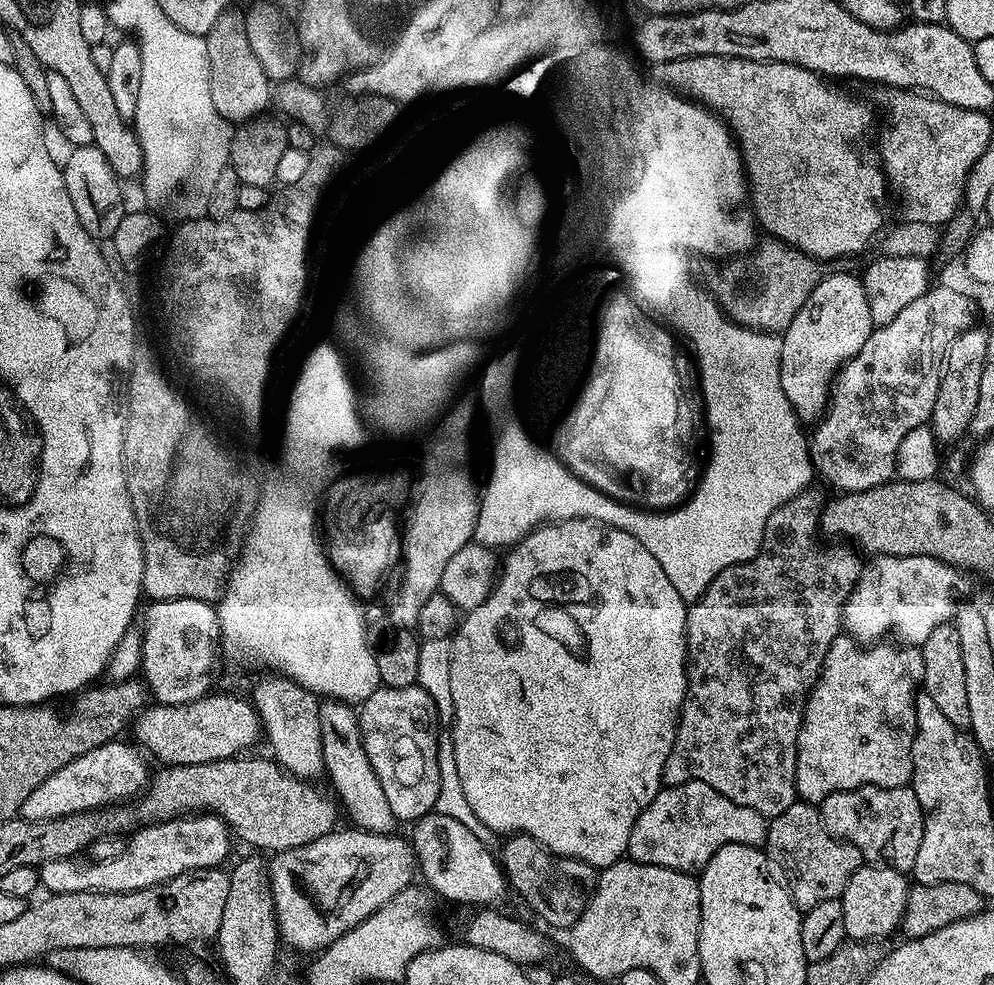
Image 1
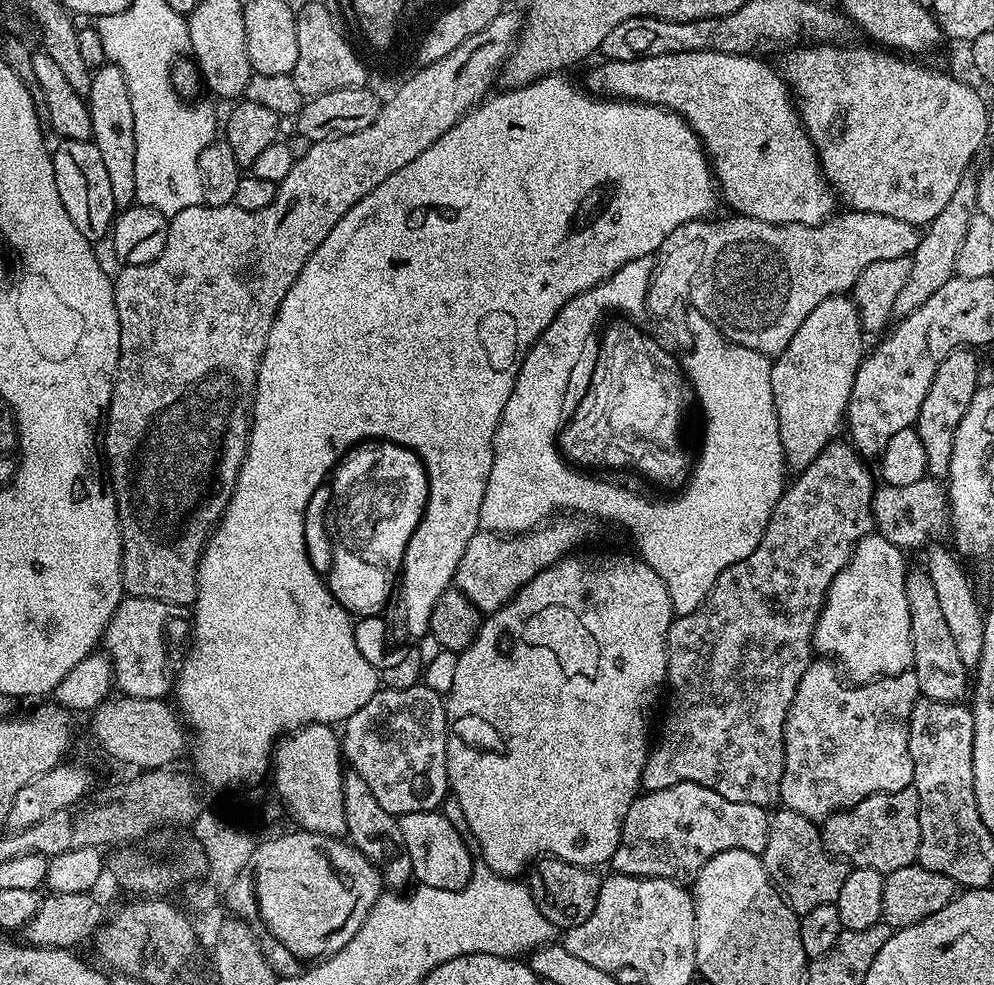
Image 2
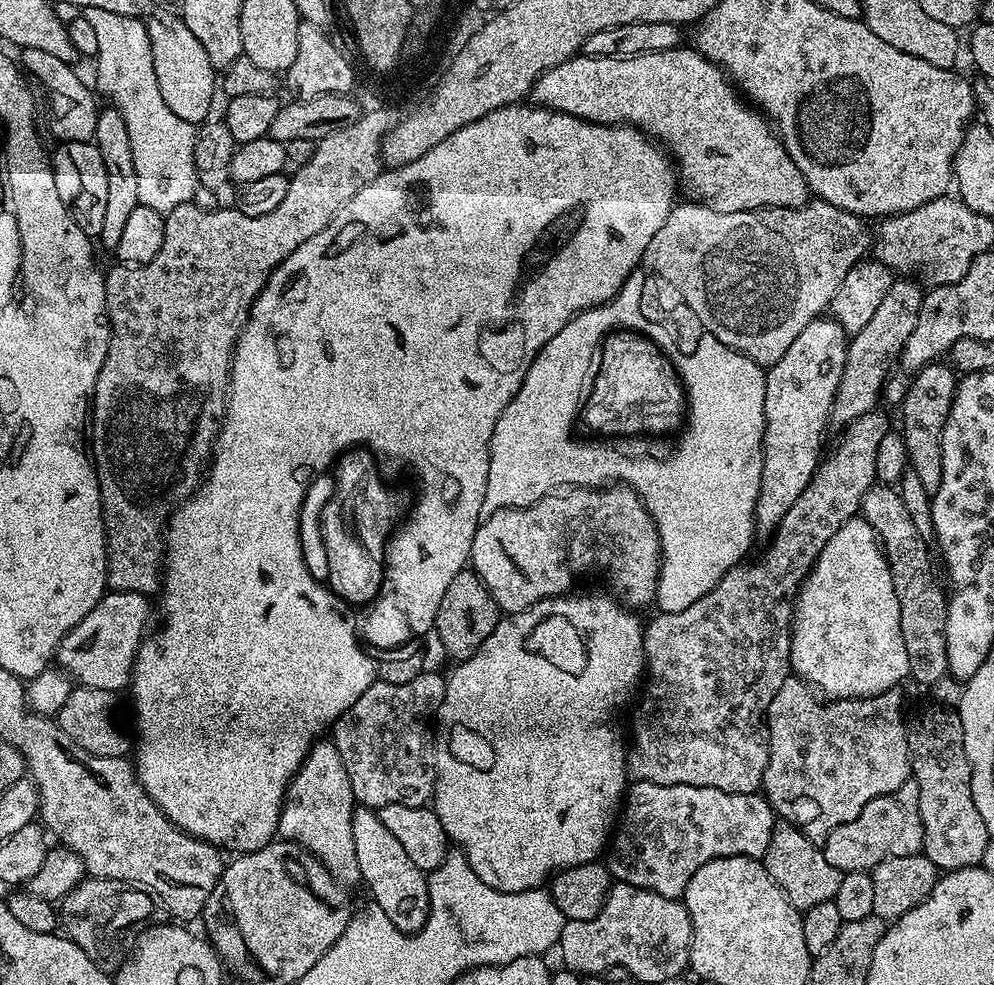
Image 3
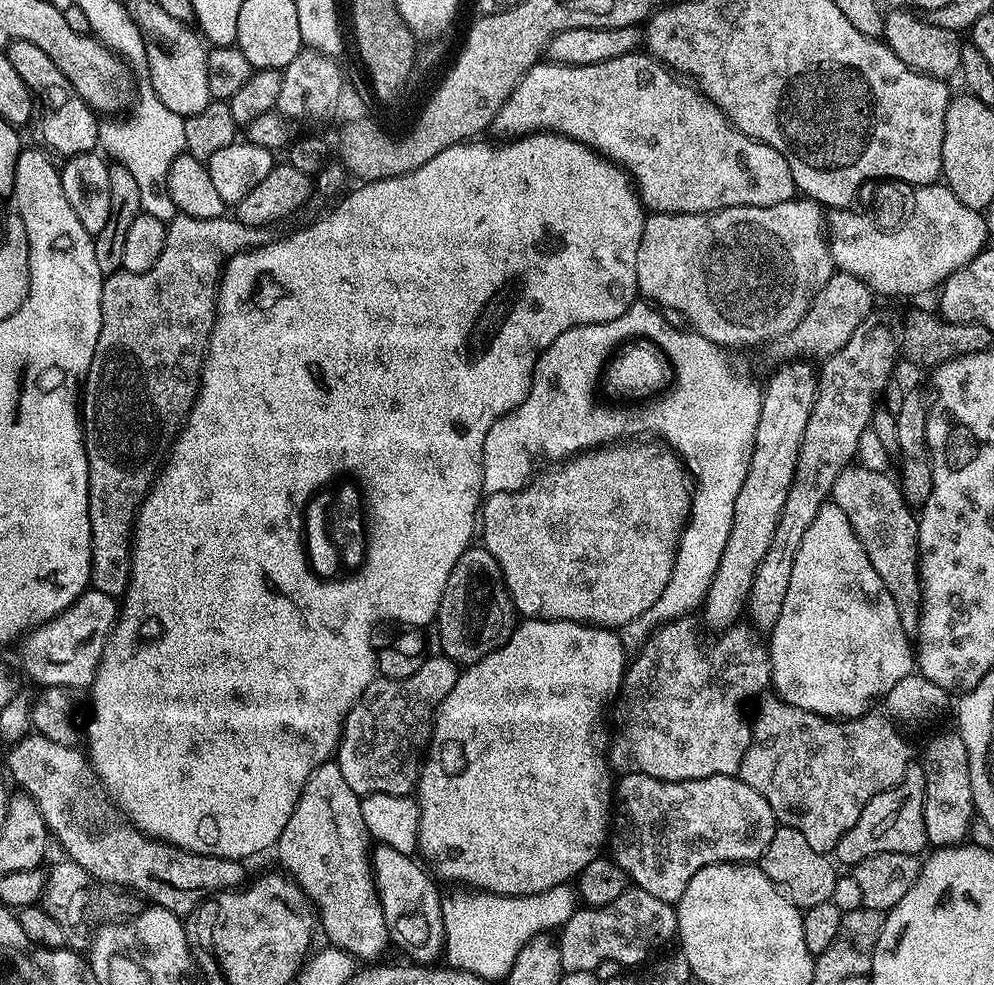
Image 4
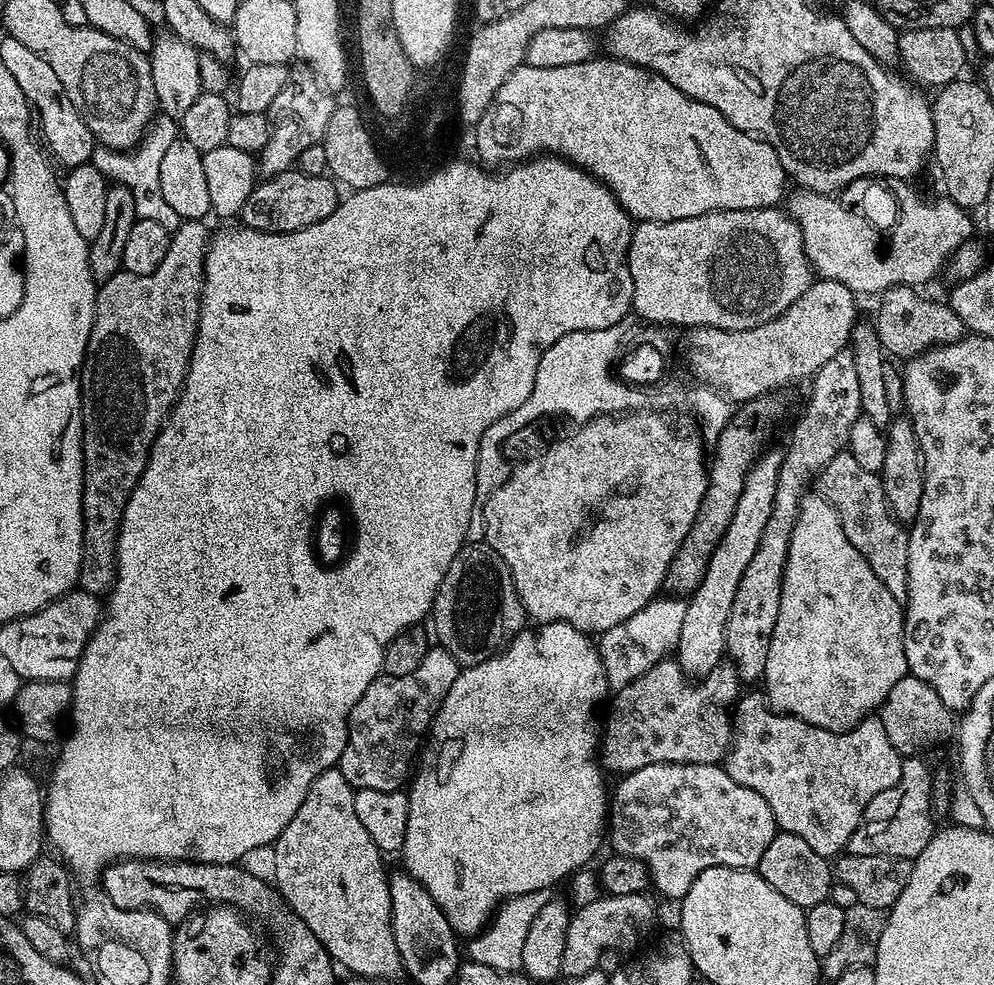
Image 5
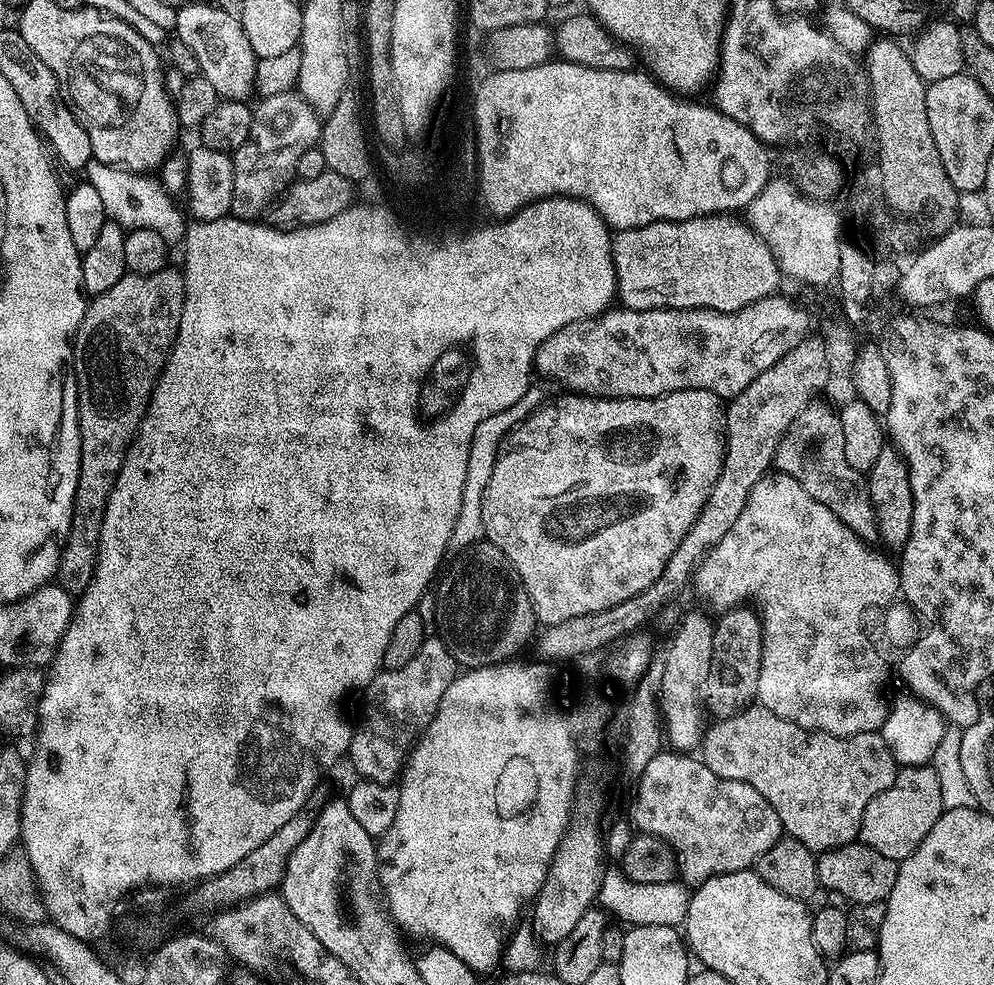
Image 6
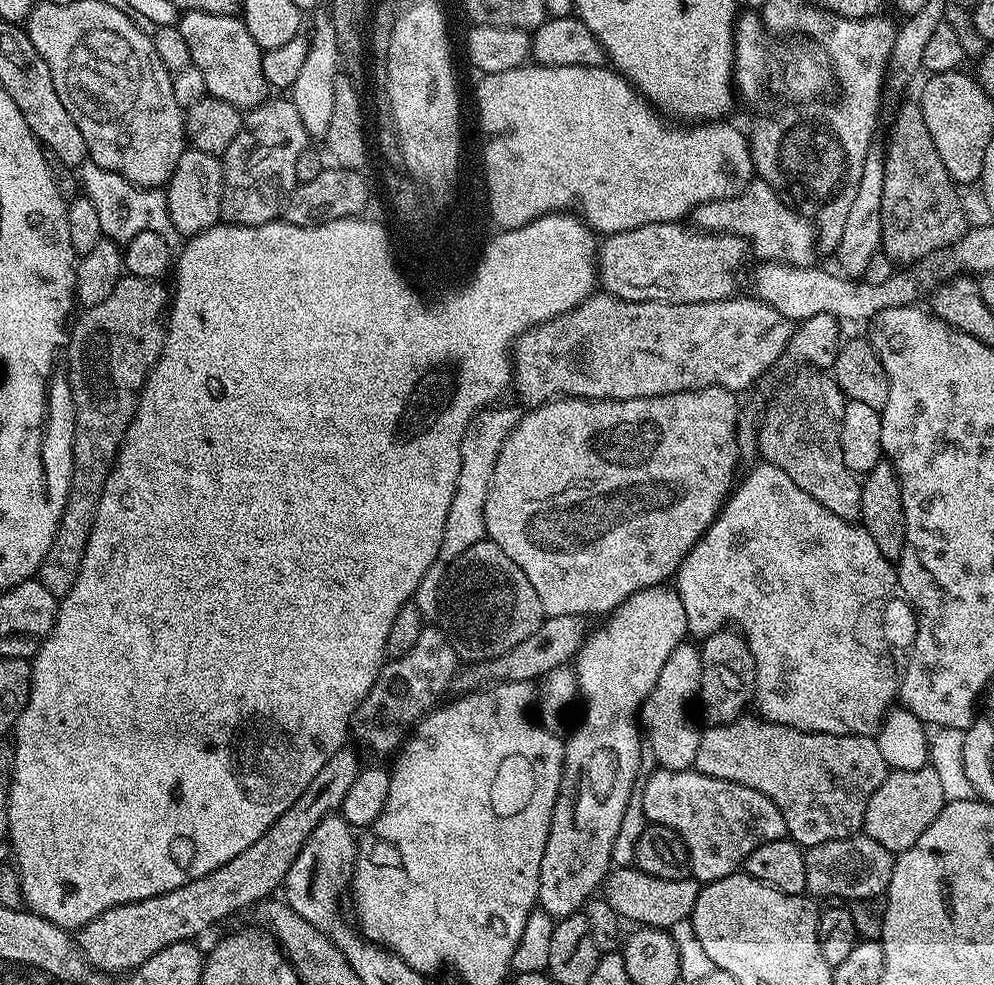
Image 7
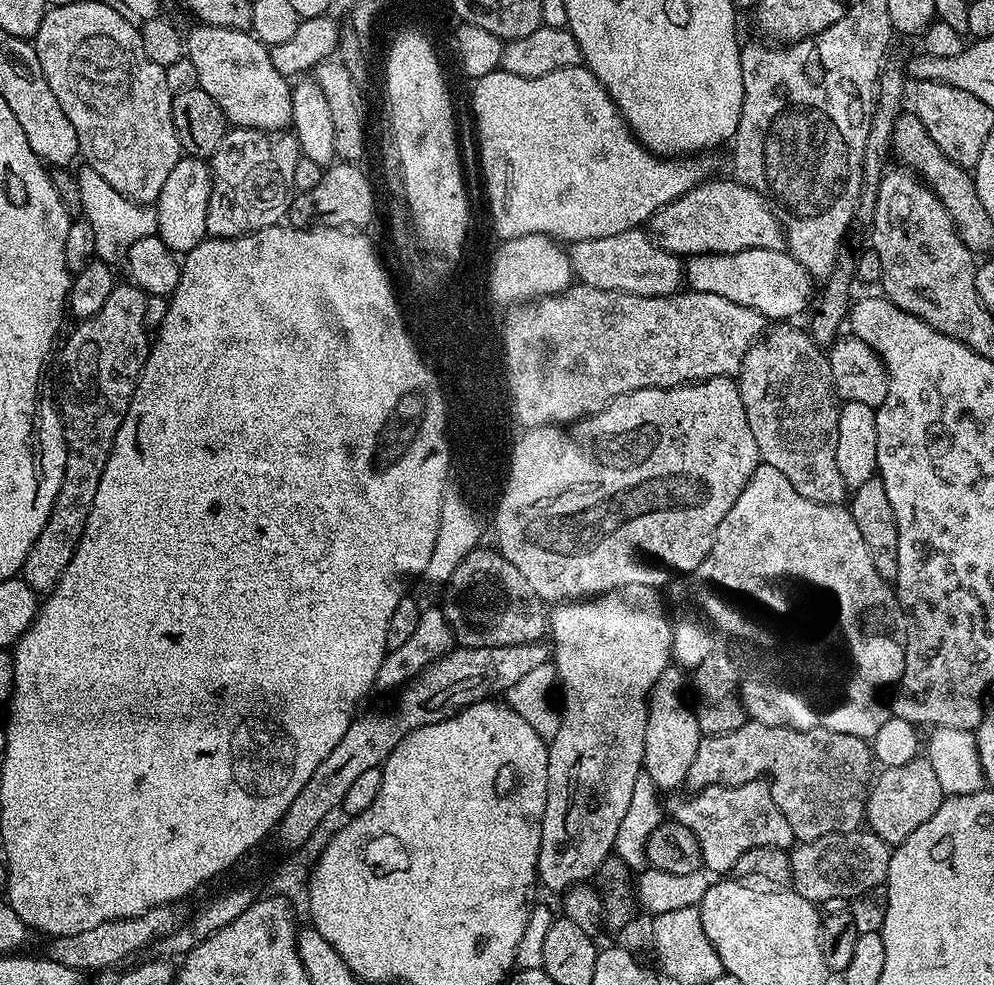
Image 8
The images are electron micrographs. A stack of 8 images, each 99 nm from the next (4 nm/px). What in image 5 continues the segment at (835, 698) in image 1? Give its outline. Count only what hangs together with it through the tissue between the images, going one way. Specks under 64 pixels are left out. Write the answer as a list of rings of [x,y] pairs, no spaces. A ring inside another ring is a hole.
[[[745,691],[734,705],[732,746],[722,767],[734,782],[738,782],[738,786],[746,786],[746,790],[754,790],[754,794],[764,799],[774,814],[779,831],[806,838],[806,843],[817,854],[839,857],[848,847],[850,834],[858,830],[866,806],[875,796],[882,794],[882,790],[890,790],[890,786],[898,782],[902,774],[902,754],[894,750],[886,726],[882,726],[878,718],[863,720],[848,732],[831,732],[796,716],[777,712],[757,692]]]

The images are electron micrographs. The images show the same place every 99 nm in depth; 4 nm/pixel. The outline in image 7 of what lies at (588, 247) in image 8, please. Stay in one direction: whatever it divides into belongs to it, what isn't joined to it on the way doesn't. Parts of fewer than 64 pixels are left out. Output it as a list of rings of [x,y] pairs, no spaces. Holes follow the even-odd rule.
[[[673,222],[671,224],[647,224],[646,226],[638,226],[634,230],[605,235],[598,244],[599,287],[609,296],[617,296],[620,300],[633,300],[634,302],[650,302],[653,300],[654,302],[666,302],[667,304],[689,304],[690,302],[710,302],[711,300],[729,299],[735,293],[732,291],[736,288],[736,271],[739,270],[740,263],[744,260],[744,252],[746,253],[745,241],[738,239],[737,236],[726,236],[714,232],[701,232],[699,230],[687,232],[683,226],[684,224],[680,222]]]

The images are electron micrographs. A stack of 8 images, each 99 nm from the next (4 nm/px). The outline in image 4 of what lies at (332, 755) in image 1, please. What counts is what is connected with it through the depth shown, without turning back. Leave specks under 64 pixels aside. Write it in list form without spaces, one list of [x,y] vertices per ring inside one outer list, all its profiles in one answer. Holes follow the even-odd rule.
[[[377,843],[371,849],[372,877],[376,893],[380,896],[382,914],[386,918],[388,939],[397,944],[412,962],[432,962],[444,950],[444,919],[440,905],[441,893],[436,893],[436,884],[419,868],[413,857],[398,854],[390,846]]]

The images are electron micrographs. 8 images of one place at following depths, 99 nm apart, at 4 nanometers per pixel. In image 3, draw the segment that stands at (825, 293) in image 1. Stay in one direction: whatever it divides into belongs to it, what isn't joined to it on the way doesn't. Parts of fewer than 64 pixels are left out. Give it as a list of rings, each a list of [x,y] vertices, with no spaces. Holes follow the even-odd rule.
[[[811,320],[806,330],[794,338],[790,350],[767,369],[762,482],[756,503],[757,533],[776,531],[782,518],[786,518],[786,510],[798,502],[798,494],[806,490],[821,462],[820,443],[824,440],[824,427],[829,427],[832,403],[846,366],[848,341],[849,337],[837,320]]]

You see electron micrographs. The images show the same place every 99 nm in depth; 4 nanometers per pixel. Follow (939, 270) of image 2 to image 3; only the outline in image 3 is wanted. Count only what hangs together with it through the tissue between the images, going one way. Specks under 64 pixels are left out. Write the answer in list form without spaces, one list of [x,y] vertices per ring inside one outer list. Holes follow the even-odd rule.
[[[893,279],[890,290],[886,290],[886,295],[876,313],[870,317],[870,322],[866,322],[862,330],[851,333],[846,366],[842,370],[842,378],[838,382],[838,390],[832,403],[830,420],[833,425],[846,426],[854,422],[854,418],[873,411],[879,405],[876,403],[881,403],[884,382],[889,379],[893,371],[891,368],[899,361],[906,338],[910,338],[915,324],[918,323],[918,314],[922,310],[925,295],[925,289],[915,279]]]

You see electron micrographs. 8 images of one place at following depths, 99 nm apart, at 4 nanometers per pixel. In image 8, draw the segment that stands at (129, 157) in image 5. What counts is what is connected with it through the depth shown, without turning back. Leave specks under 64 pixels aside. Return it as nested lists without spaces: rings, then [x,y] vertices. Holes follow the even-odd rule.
[[[87,166],[81,169],[75,175],[82,198],[83,219],[94,226],[95,259],[109,266],[123,265],[128,259],[130,246],[134,246],[138,238],[156,235],[156,209],[122,198],[122,194],[118,194],[118,190],[114,190],[114,186],[110,186],[110,182],[98,174],[98,170]]]

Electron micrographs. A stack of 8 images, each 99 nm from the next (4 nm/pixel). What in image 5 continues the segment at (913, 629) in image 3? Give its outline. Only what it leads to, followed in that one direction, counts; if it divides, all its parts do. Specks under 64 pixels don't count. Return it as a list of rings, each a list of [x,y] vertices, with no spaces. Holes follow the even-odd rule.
[[[845,450],[820,471],[819,484],[819,495],[834,506],[842,522],[842,530],[846,530],[846,538],[850,538],[850,546],[854,546],[854,550],[858,550],[858,554],[870,562],[870,570],[878,574],[878,582],[882,582],[882,586],[886,586],[896,600],[907,601],[910,558],[908,528],[893,516],[879,475],[858,466],[858,462],[854,462],[852,455]]]

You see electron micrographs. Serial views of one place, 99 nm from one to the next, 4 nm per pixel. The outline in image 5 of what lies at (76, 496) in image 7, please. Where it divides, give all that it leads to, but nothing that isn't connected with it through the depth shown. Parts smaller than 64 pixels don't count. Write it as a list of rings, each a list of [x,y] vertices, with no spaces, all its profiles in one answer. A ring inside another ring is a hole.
[[[186,220],[169,235],[166,258],[158,270],[145,276],[132,276],[123,270],[99,285],[96,313],[86,346],[84,364],[80,367],[80,417],[84,434],[84,485],[82,486],[82,566],[79,587],[104,598],[116,581],[116,539],[126,502],[135,490],[138,478],[148,461],[152,443],[164,426],[188,373],[194,350],[200,291],[204,285],[204,254],[210,232],[198,220]]]

